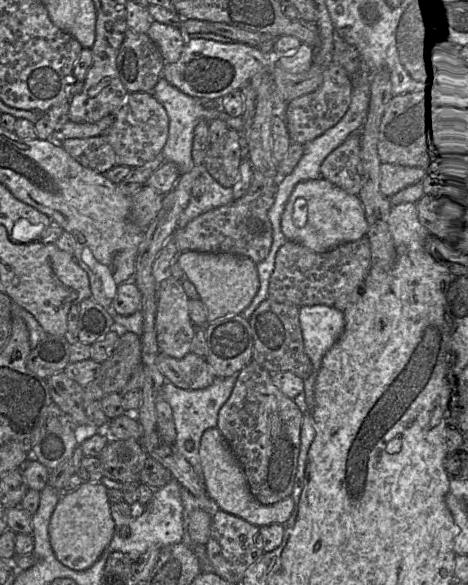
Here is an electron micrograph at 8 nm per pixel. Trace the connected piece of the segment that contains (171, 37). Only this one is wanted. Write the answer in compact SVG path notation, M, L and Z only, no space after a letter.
M154 21L146 34L158 46L166 64L178 61L185 46L178 27Z

